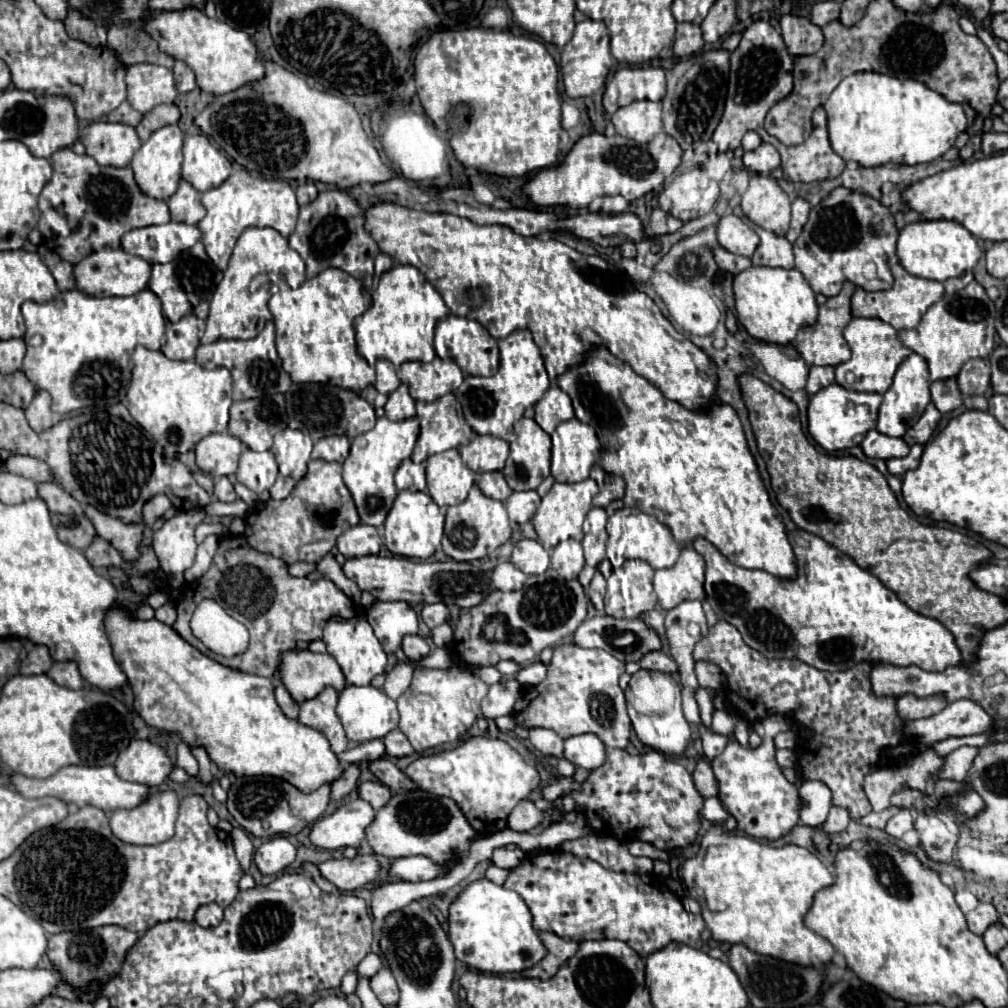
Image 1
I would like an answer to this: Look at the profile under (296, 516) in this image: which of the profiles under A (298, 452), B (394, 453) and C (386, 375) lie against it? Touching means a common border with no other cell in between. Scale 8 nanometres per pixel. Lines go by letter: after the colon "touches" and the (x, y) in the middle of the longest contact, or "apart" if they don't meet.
A: touches (306, 471)
B: touches (352, 499)
C: apart

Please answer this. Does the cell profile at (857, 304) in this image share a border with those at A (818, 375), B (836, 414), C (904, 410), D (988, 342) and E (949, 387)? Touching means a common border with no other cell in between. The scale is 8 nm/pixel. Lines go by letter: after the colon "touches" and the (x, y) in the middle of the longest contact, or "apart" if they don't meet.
A: apart
B: apart
C: apart
D: touches (922, 316)
E: apart

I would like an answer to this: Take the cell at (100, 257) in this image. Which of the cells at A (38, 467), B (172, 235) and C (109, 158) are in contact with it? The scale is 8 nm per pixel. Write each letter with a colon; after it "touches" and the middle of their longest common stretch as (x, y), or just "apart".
A: apart
B: touches (136, 255)
C: apart

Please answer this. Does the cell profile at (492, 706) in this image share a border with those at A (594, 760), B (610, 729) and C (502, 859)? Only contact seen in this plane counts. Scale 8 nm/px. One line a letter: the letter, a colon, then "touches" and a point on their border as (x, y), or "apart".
A: apart
B: touches (516, 700)
C: apart

